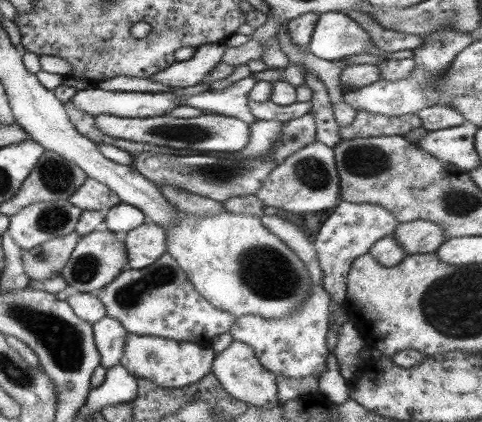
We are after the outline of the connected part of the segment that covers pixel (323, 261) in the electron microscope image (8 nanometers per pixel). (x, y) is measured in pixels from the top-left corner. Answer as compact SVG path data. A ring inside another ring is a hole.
M342 201L337 203L334 212L322 222L312 244L319 268L324 273L321 279L322 288L330 296L331 308L345 304L347 275L353 260L368 253L370 246L382 237L391 234L396 225L398 222L394 216L380 206Z

